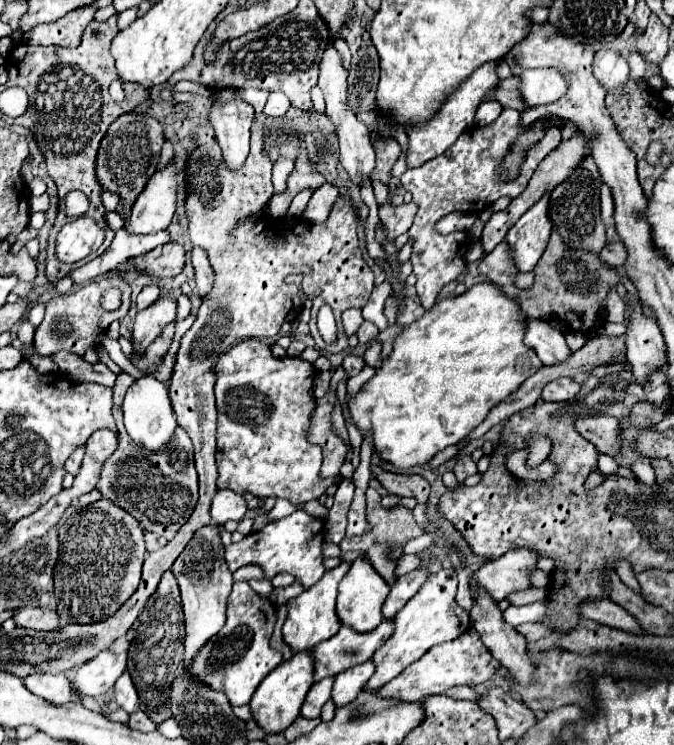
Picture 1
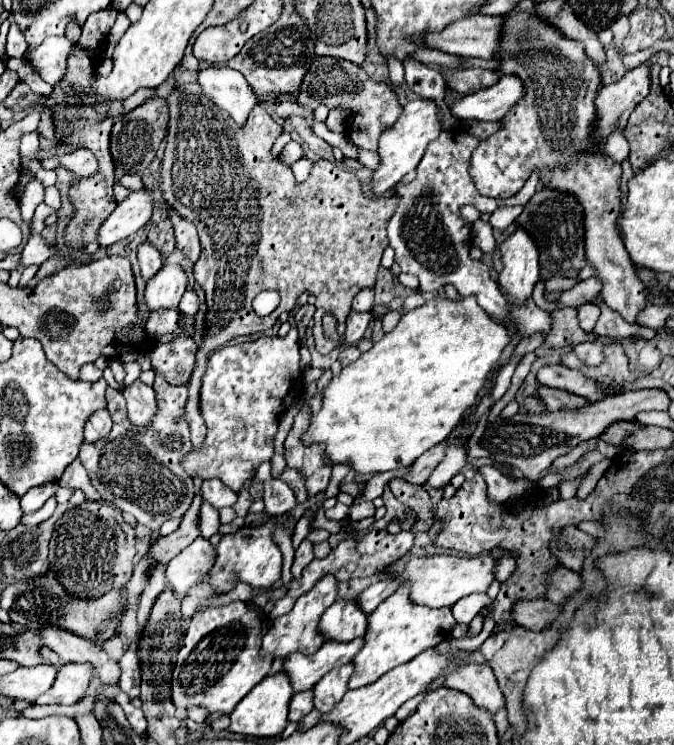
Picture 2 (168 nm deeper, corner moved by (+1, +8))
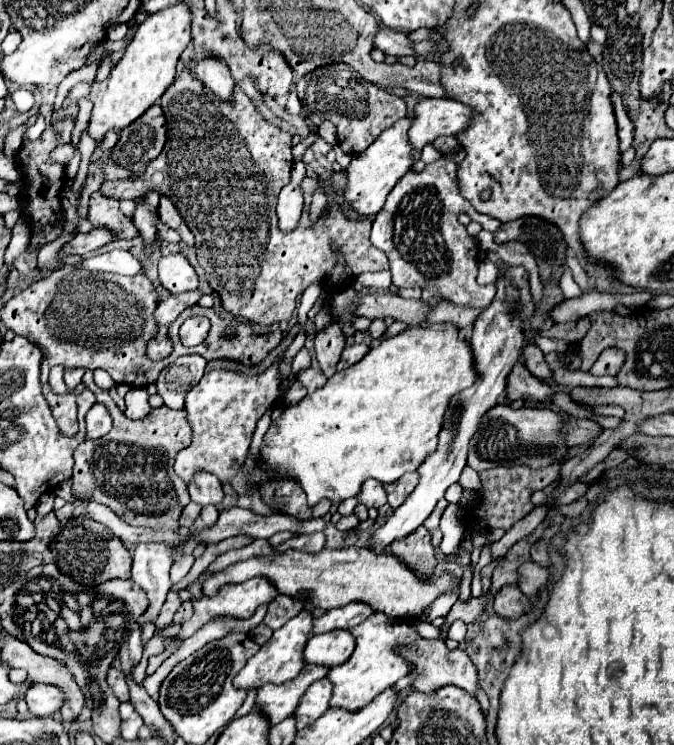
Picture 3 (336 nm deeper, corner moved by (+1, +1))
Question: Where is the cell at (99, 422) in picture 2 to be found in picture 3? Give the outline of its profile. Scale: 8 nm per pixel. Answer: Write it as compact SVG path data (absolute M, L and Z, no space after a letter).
M96 402L86 414L86 438L90 438L90 440L102 438L104 434L110 432L110 428L112 428L112 418L110 418L106 406Z

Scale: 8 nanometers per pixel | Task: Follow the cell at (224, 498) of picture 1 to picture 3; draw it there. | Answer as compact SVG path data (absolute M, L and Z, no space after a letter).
M198 472L194 474L192 482L188 482L188 492L192 502L206 506L206 504L218 504L224 498L220 480L214 474L206 474L206 472Z

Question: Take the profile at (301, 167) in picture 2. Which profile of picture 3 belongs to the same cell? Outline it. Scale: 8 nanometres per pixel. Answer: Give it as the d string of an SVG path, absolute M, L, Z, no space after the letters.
M296 162L292 168L292 180L288 186L282 188L278 196L276 214L278 216L279 227L284 232L290 232L302 214L302 206L304 206L304 198L302 198L302 190L300 190L300 182L306 176L306 166L304 162Z

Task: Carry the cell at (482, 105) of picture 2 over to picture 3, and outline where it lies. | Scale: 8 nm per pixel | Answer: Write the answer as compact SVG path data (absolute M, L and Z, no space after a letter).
M424 98L414 108L412 126L408 130L410 144L422 150L438 136L454 136L464 130L474 110L450 98Z

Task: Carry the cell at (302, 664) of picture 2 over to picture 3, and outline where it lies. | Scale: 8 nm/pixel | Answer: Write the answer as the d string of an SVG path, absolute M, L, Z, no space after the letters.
M304 666L304 672L300 672L294 680L288 680L284 684L264 684L256 690L256 702L254 706L266 716L270 718L270 726L282 722L284 718L288 718L296 706L300 696L304 694L304 690L324 678L328 674L328 668L324 666Z

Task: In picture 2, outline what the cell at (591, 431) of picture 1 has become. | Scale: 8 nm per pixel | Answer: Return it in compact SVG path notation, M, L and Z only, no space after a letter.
M540 385L538 395L548 405L548 411L560 411L560 409L580 409L586 405L592 405L592 401L586 401L584 397L578 397L574 393L562 391L562 389L550 389Z

